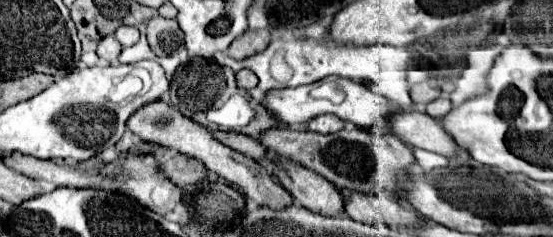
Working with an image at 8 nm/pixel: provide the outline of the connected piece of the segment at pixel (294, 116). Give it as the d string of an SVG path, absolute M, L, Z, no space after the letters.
M325 77L323 81L315 81L311 85L301 87L287 87L287 89L271 89L271 93L265 93L263 107L273 113L281 125L295 125L295 123L307 123L313 117L331 113L337 115L343 121L351 121L359 127L371 127L381 117L387 117L393 113L393 107L383 95L373 93L369 87L357 81L347 81L343 77Z

